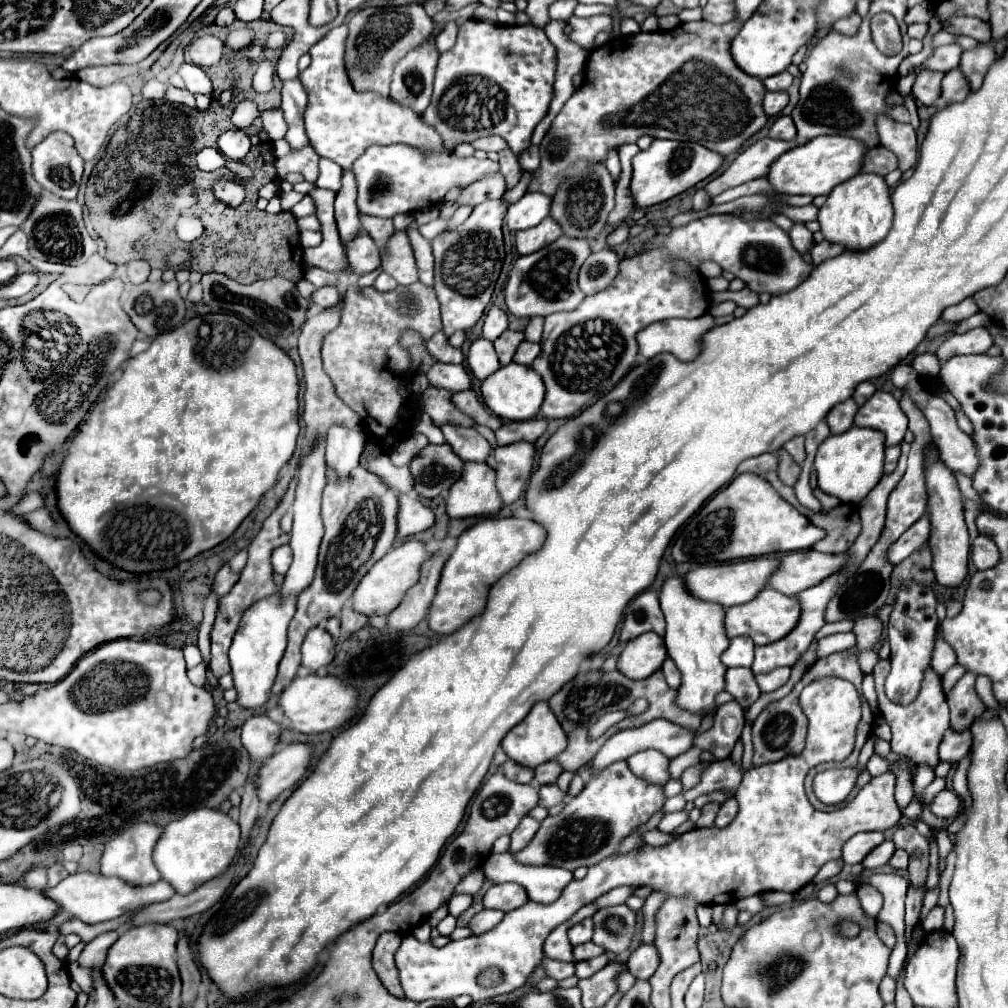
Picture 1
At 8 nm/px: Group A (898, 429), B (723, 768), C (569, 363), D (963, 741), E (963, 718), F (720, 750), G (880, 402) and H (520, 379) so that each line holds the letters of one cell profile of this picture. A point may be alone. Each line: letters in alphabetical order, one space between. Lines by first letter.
A G
B
C
D
E
F
H

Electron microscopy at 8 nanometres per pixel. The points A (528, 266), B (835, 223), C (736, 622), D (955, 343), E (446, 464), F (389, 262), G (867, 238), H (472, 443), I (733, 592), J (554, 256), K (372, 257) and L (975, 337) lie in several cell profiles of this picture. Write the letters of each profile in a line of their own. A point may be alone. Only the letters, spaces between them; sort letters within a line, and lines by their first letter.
A J
B G
C
D L
E
F
H
I
K

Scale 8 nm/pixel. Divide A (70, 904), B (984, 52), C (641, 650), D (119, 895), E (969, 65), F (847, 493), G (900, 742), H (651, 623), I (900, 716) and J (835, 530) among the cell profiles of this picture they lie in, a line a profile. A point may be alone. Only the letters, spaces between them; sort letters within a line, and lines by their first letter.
A D
B E
C
F
G I
H
J

